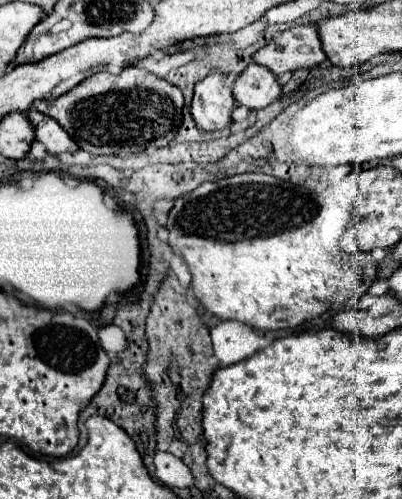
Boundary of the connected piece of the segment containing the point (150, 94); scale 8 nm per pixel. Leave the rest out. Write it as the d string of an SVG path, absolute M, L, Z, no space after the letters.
M131 65L119 75L95 73L95 75L87 77L85 81L81 81L77 87L73 87L69 93L61 95L59 99L49 99L49 101L41 99L41 101L33 103L33 107L35 109L31 109L27 115L35 127L35 137L37 137L37 141L41 141L47 147L47 151L51 155L59 155L65 151L75 153L75 151L79 151L79 147L93 155L121 155L121 153L131 155L131 153L141 153L141 151L149 153L149 147L159 149L159 147L167 147L169 143L173 143L173 139L183 123L181 89L177 85L171 85L165 79L155 77L153 73L149 73L147 69L143 69L139 65Z

